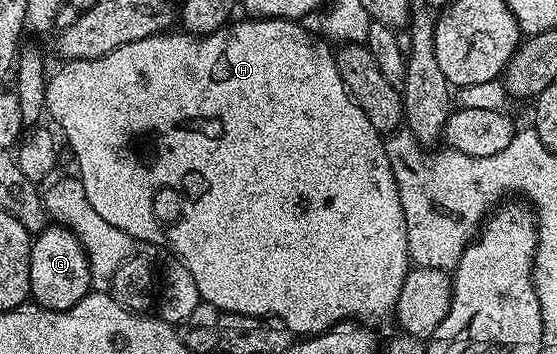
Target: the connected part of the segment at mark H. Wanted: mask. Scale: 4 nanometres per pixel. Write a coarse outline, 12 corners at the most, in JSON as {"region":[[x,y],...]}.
{"region":[[246,17],[46,80],[92,207],[309,337],[412,270],[331,48]]}

